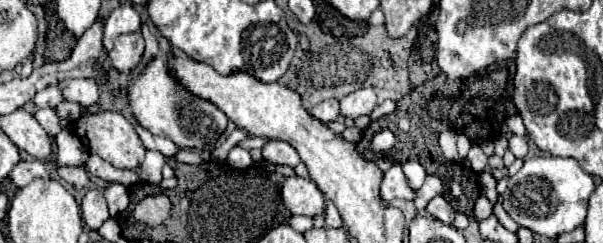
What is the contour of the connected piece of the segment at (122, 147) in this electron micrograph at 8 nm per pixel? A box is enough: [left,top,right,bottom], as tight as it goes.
[70,112,146,170]

